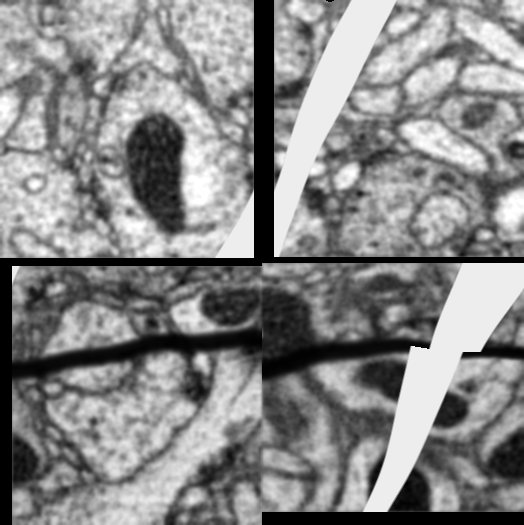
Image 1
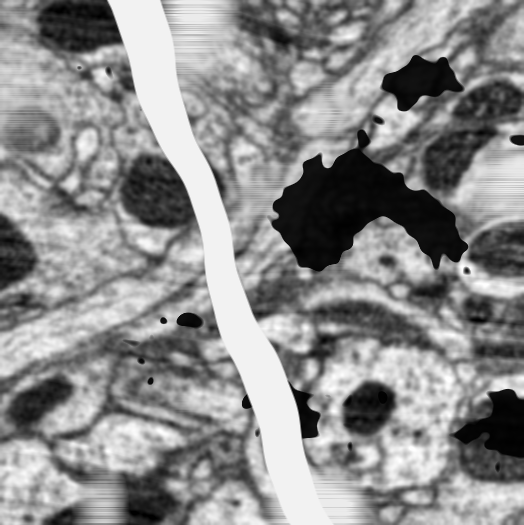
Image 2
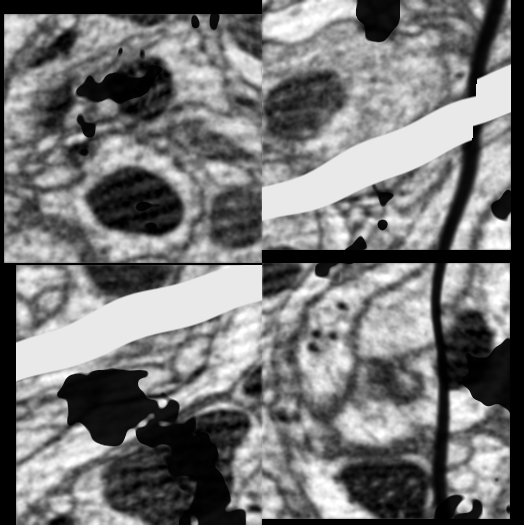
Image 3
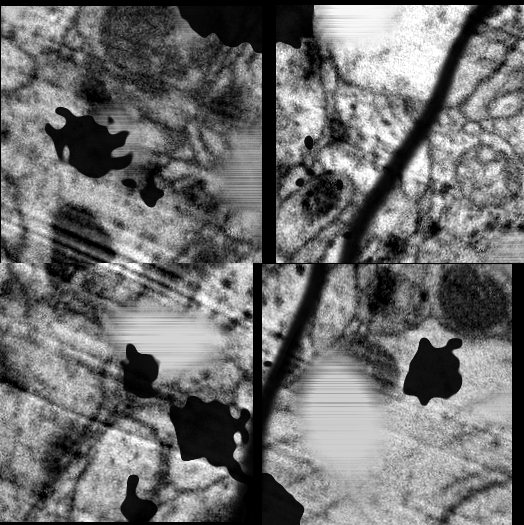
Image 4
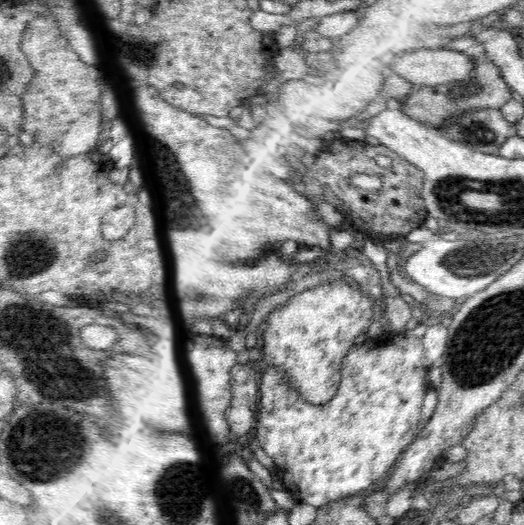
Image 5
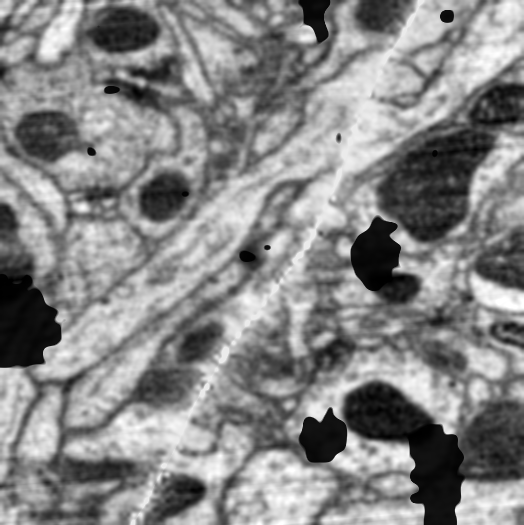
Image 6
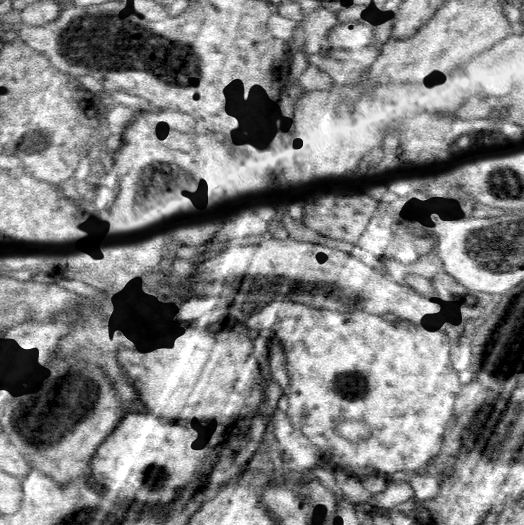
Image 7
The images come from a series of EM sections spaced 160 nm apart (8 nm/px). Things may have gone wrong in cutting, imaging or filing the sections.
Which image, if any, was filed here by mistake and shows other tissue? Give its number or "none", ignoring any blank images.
4

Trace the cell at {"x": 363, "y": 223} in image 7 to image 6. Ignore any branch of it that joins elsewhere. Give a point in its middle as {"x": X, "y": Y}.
{"x": 406, "y": 286}

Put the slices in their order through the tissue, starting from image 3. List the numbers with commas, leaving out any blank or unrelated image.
3, 6, 2, 7, 5, 1

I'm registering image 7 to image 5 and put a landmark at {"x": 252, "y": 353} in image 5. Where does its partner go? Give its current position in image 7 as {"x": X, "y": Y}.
{"x": 261, "y": 324}

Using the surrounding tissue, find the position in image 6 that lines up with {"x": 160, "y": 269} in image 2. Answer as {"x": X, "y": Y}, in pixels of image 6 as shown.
{"x": 166, "y": 264}

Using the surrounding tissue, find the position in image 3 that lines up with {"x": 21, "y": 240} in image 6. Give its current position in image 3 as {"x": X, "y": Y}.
{"x": 295, "y": 226}

